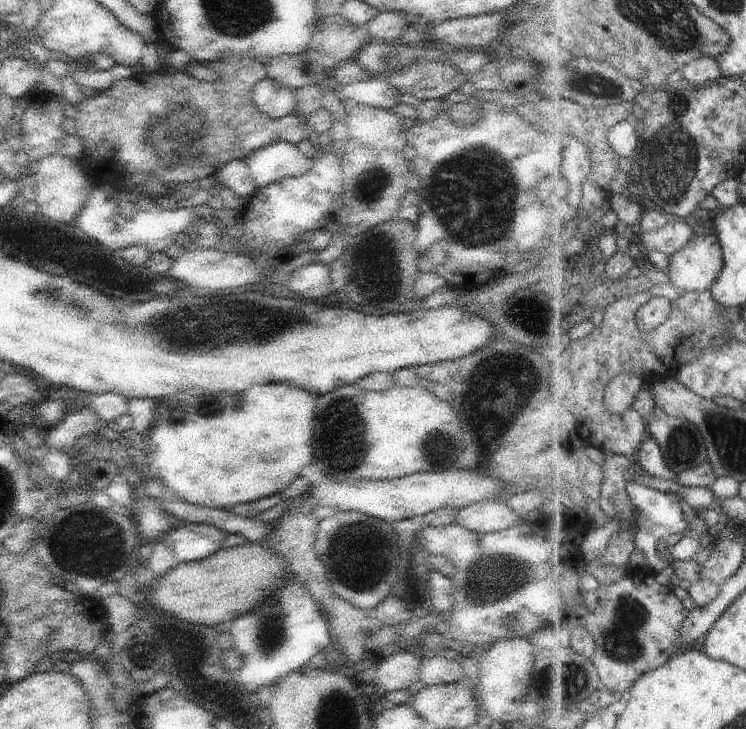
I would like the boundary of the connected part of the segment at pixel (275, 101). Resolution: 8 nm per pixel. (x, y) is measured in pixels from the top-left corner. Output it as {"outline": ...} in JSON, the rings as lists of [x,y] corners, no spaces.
{"outline":[[[270,77],[263,78],[254,86],[251,97],[254,106],[273,119],[294,113],[298,106],[294,89]]]}

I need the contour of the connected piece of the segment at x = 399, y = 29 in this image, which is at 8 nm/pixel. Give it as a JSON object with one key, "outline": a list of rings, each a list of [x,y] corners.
{"outline":[[[383,11],[365,25],[372,39],[392,42],[400,41],[409,26],[407,14],[401,11]]]}

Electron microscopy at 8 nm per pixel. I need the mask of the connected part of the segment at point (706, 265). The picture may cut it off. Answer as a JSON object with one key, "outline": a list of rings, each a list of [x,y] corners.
{"outline":[[[699,232],[677,254],[672,256],[671,277],[675,288],[688,291],[708,291],[725,270],[725,255],[715,232]]]}

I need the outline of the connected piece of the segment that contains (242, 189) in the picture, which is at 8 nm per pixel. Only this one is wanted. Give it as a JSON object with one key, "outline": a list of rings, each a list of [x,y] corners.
{"outline":[[[232,160],[225,166],[221,166],[216,176],[220,183],[232,189],[245,200],[254,195],[256,189],[251,177],[250,169],[244,160]]]}

